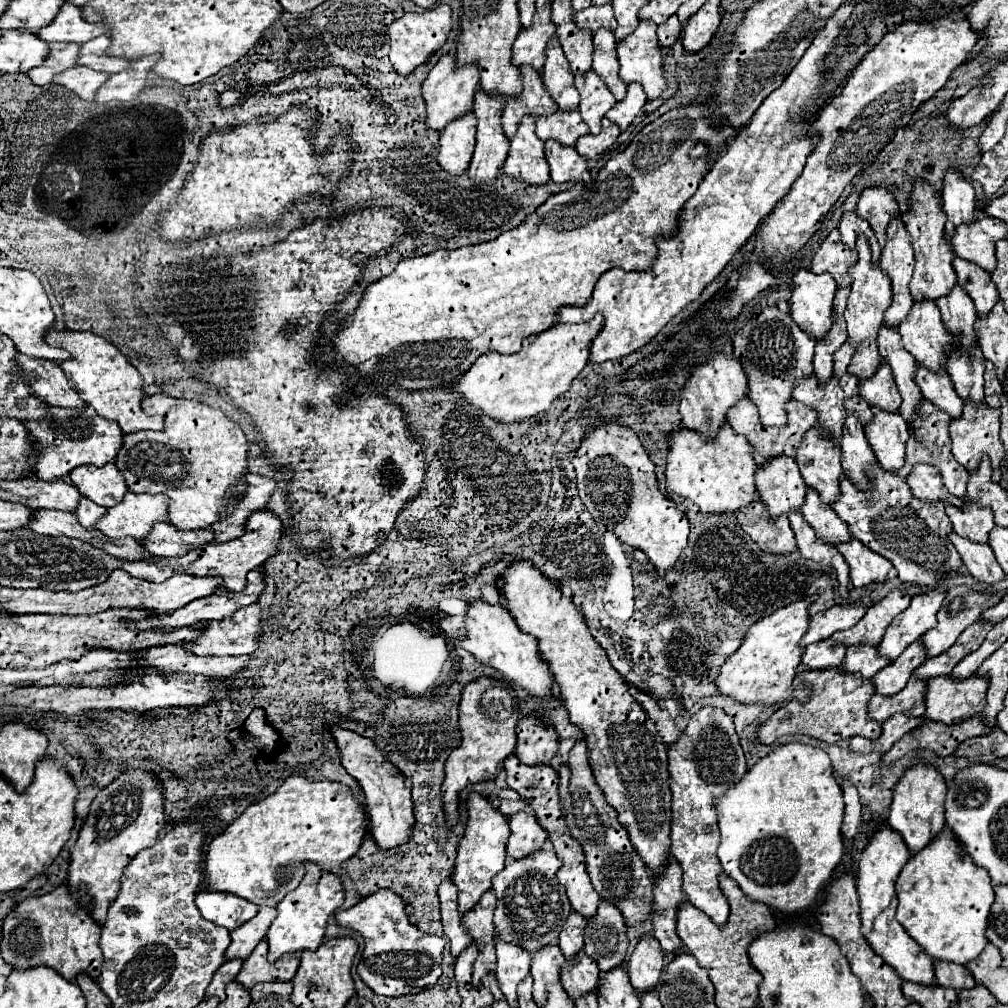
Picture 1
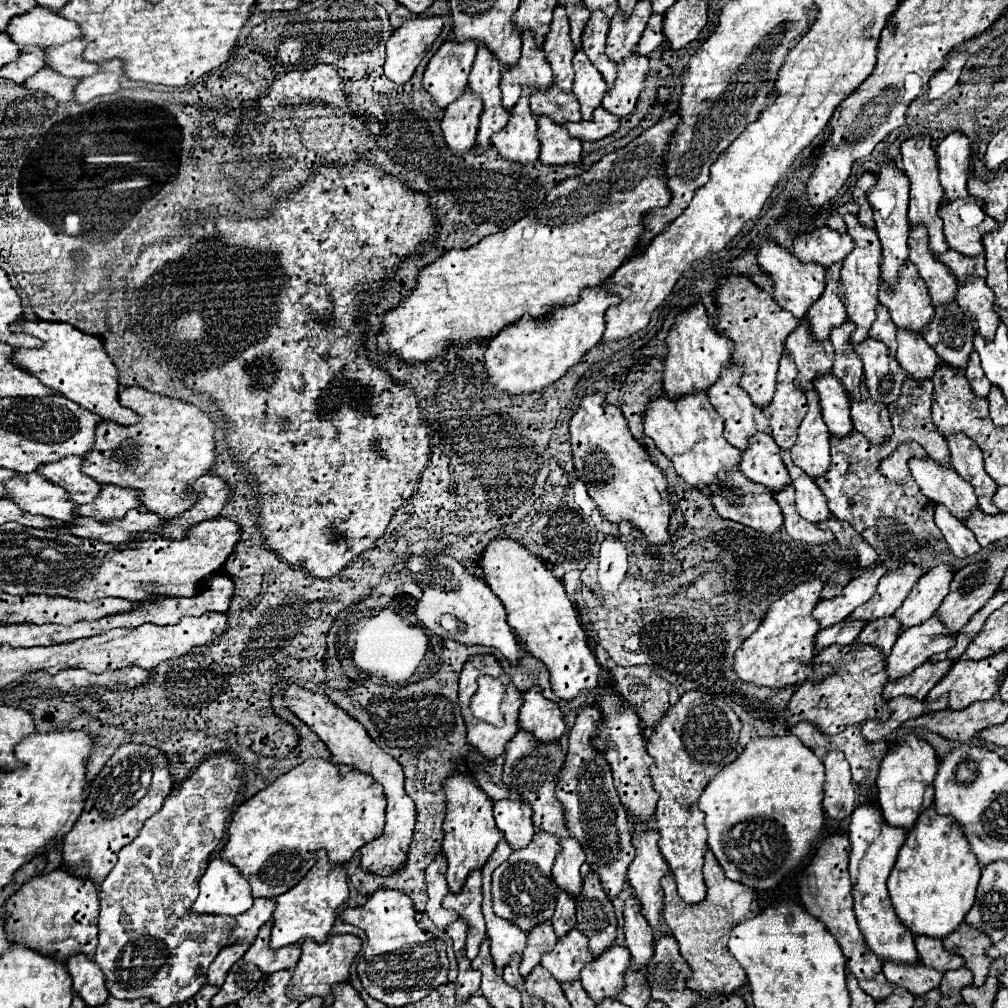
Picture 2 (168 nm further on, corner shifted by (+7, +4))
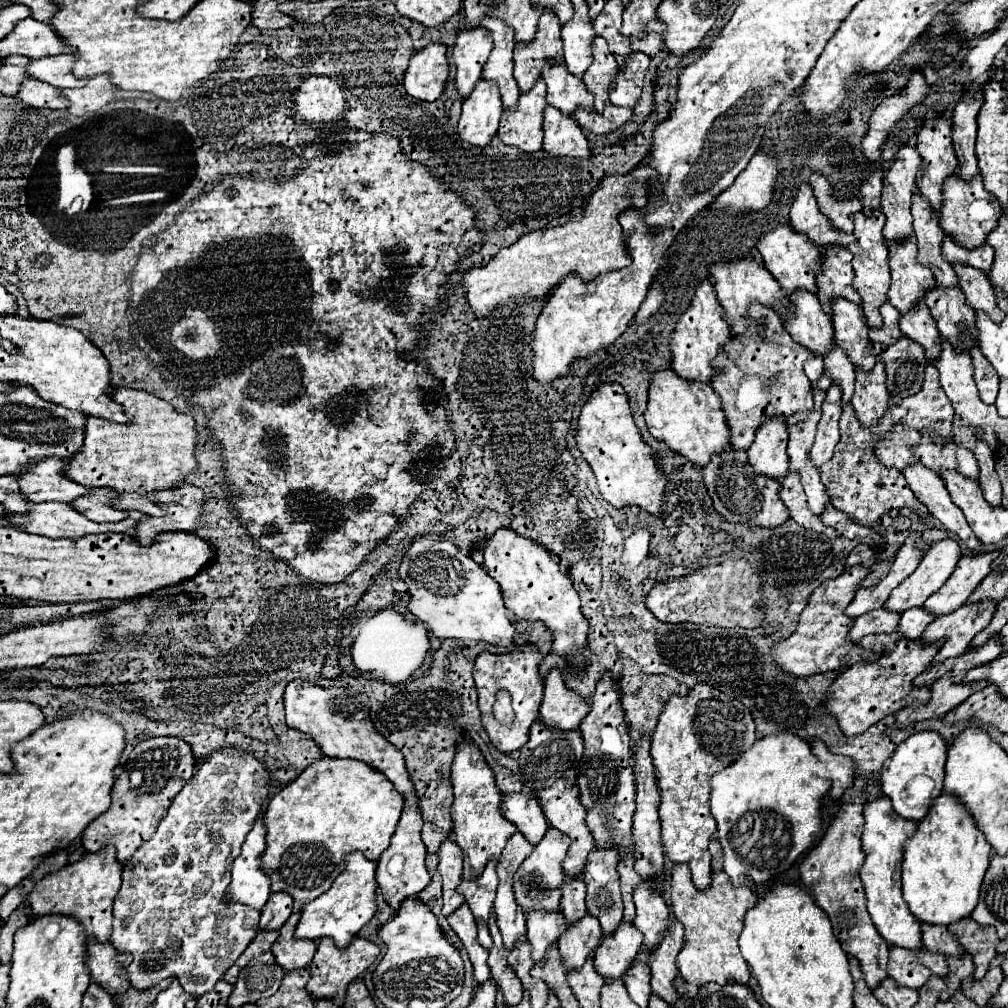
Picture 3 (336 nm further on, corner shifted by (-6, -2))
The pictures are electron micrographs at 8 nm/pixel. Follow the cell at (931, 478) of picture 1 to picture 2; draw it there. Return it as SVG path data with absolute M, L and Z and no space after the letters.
M901 444L897 448L897 452L893 452L889 458L885 458L881 462L881 472L889 478L889 480L895 480L895 482L903 482L911 476L911 470L909 470L909 460L913 458L913 450L909 444Z

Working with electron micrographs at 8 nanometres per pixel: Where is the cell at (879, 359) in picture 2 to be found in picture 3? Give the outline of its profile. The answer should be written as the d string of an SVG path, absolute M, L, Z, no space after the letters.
M900 336L892 346L872 344L872 354L880 356L886 364L886 386L890 394L908 398L920 392L926 368L926 354L922 346L916 346L910 338Z

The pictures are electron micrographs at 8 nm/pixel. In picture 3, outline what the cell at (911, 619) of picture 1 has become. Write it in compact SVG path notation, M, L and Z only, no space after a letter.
M1000 550L976 556L962 556L952 576L938 592L934 592L924 602L924 608L936 616L944 616L960 608L968 600L968 596L976 590L976 586L982 582L982 578L988 576L990 564L998 558L998 554Z

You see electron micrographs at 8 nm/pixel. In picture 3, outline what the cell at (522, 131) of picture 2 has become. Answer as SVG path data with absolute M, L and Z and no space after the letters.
M536 80L534 88L520 94L512 110L502 112L498 136L504 144L516 146L524 152L542 148L542 110L546 106L546 84Z

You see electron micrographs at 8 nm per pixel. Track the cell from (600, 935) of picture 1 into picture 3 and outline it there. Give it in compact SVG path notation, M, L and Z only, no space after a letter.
M618 846L594 848L588 854L584 866L584 882L588 886L586 906L592 916L600 920L602 932L610 934L618 928L622 920L622 896L620 896L620 880L618 880L618 862L620 854Z

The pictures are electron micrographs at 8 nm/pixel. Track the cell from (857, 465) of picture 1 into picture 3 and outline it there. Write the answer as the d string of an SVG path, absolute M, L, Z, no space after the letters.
M840 346L832 348L828 354L824 354L824 374L818 380L818 388L822 392L828 390L832 384L842 384L842 400L844 404L850 402L854 394L854 364L848 360L844 350Z

